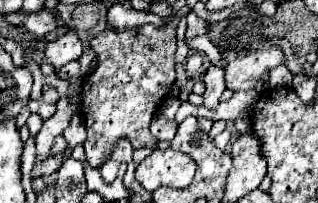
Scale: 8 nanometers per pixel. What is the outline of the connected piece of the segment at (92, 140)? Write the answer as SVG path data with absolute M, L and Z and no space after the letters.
M172 16L164 26L142 24L124 32L106 26L88 46L96 52L96 68L84 78L80 104L86 120L88 140L84 142L86 162L100 168L112 154L112 146L120 138L128 138L132 148L154 148L158 140L150 134L150 120L166 100L176 80L176 26L178 16Z

